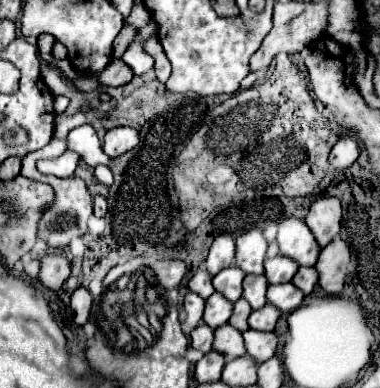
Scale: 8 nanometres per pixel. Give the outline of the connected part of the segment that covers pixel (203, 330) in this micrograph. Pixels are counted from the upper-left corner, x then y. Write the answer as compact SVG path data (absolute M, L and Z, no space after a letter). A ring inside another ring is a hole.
M200 324L200 326L196 326L196 328L192 330L190 340L192 340L192 342L190 342L190 346L192 346L194 350L200 350L200 352L208 354L208 352L212 350L214 330L212 330L212 328L208 328L208 326L204 326L204 324Z

